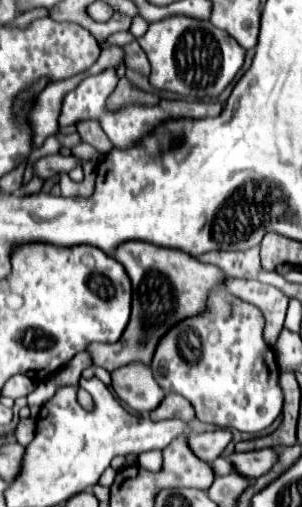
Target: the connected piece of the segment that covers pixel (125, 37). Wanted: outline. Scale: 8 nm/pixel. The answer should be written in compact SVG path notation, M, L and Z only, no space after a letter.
M127 31L127 32L115 33L109 36L106 39L106 42L110 45L122 47L134 40L136 40L136 38L129 31Z

